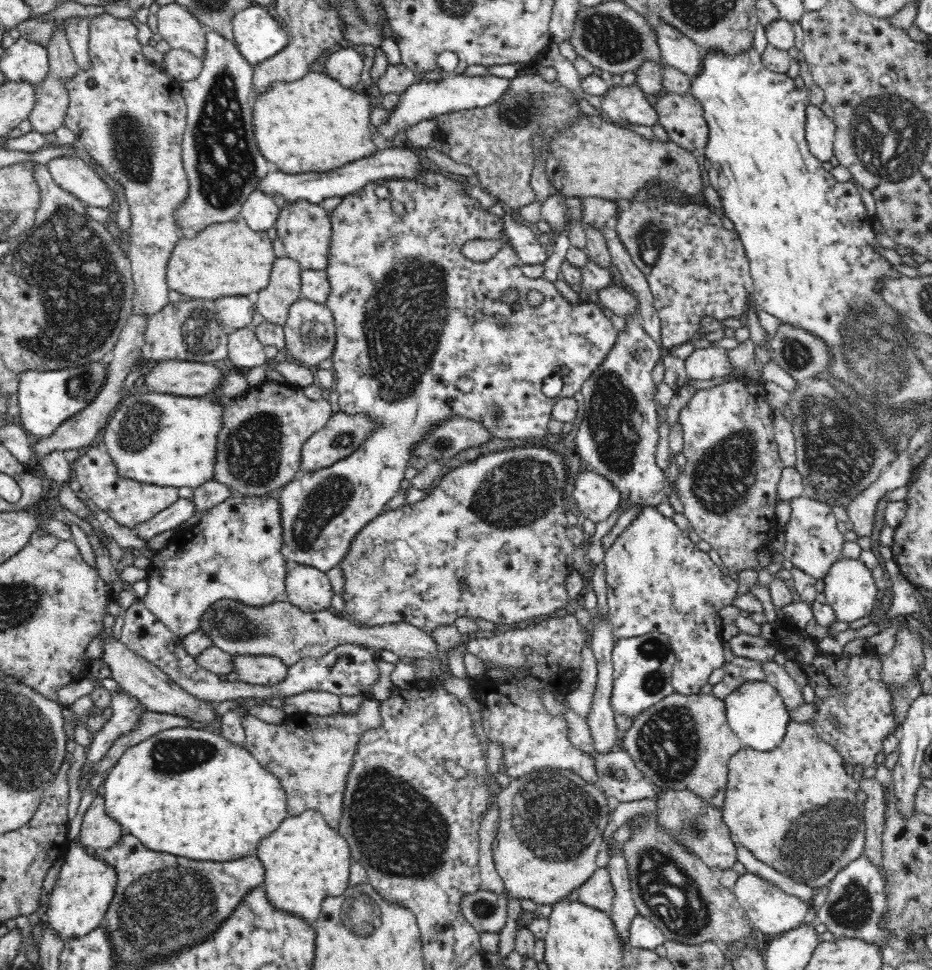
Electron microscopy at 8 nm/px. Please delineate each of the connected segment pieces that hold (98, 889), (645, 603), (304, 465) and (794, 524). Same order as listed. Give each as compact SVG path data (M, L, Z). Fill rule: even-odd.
M72 841L64 855L66 862L62 865L54 892L49 896L48 910L44 914L49 927L62 939L84 936L104 924L117 885L114 867L96 856L94 850Z
M644 507L635 521L624 529L606 551L607 603L611 631L616 640L658 631L670 639L675 662L672 668L672 687L676 694L692 696L709 684L710 675L716 668L724 668L724 641L721 633L723 622L720 611L734 606L739 597L736 578L724 576L709 554L698 549L690 538L655 507Z
M341 410L333 413L328 422L318 432L315 432L302 447L301 474L312 472L312 470L320 470L336 464L343 458L350 456L352 452L359 449L370 435L376 429L379 429L381 424L367 414L348 414Z
M804 496L793 498L790 504L792 514L784 530L786 536L785 559L814 579L824 580L828 576L830 568L838 560L843 559L844 535L838 532L837 520L830 505Z

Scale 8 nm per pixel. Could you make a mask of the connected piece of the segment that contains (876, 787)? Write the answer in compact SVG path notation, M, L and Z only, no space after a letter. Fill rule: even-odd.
M874 777L861 779L859 789L867 794L864 803L865 813L865 854L884 873L882 869L881 840L884 829L884 790L883 786Z

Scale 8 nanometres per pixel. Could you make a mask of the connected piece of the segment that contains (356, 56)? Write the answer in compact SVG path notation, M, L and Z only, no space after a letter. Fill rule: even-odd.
M343 45L343 48L330 54L325 60L324 74L336 80L343 88L351 90L361 82L364 69L360 49Z

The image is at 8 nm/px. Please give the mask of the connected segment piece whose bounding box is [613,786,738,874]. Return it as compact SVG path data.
M652 786L656 796L651 799L656 806L655 812L648 814L636 814L613 832L613 839L625 843L632 838L633 832L642 826L642 822L650 824L652 820L659 825L660 831L666 831L668 837L672 837L678 845L682 845L686 851L694 853L706 866L721 874L724 870L730 870L738 862L736 853L737 845L732 838L730 829L726 827L723 817L723 806L712 805L711 798L703 798L692 792L689 788L674 790L665 786Z

